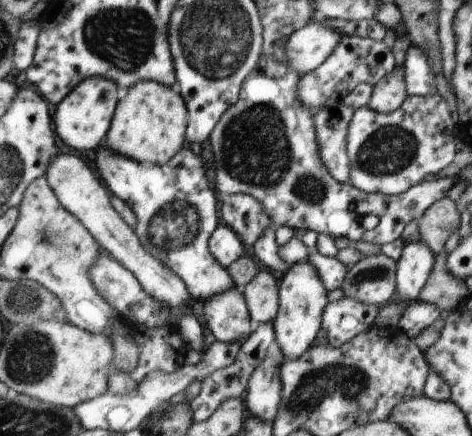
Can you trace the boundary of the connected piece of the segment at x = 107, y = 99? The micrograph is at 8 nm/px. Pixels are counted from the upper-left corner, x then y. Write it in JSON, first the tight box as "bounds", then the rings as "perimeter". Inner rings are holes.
{"bounds":[53,74,123,152],"perimeter":[[[102,74],[80,82],[66,98],[57,105],[53,115],[55,130],[66,145],[80,152],[97,151],[106,141],[118,101],[123,91],[114,80]]]}

